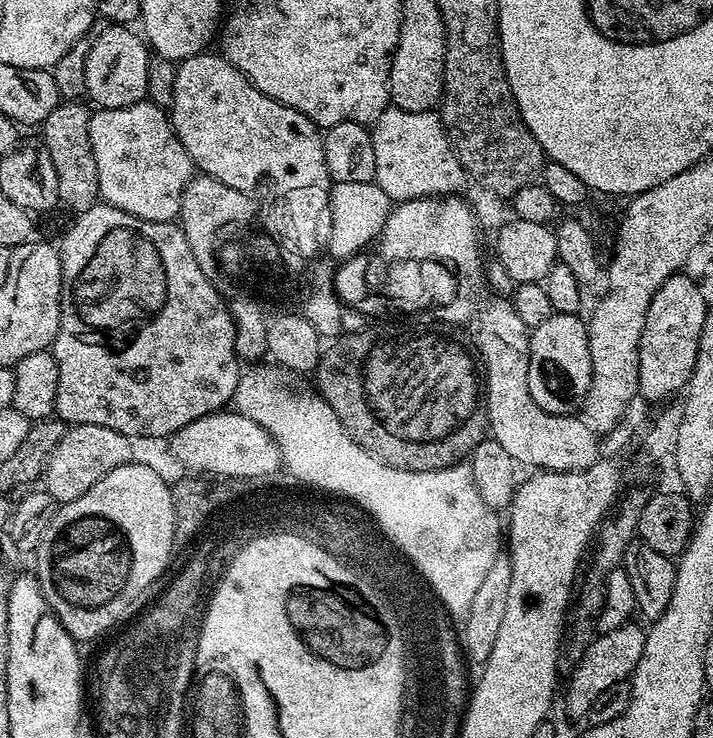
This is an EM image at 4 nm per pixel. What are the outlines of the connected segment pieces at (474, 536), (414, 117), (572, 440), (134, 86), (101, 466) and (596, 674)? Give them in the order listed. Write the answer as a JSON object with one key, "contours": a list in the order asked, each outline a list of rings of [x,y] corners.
{"contours":[[[[257,362],[251,366],[245,367],[240,374],[240,381],[238,382],[238,390],[234,397],[235,411],[241,412],[246,418],[250,418],[254,422],[258,422],[258,426],[262,426],[262,430],[266,430],[274,438],[274,442],[280,451],[280,458],[283,467],[288,468],[288,472],[296,480],[301,480],[304,484],[313,484],[316,488],[325,488],[325,493],[335,494],[337,497],[343,498],[345,501],[351,502],[353,505],[359,506],[371,519],[374,521],[377,528],[408,557],[413,561],[425,580],[428,581],[428,587],[435,592],[436,597],[444,604],[444,609],[447,610],[448,615],[453,618],[462,618],[470,610],[470,602],[474,598],[474,594],[478,590],[479,584],[482,583],[483,576],[490,570],[491,564],[494,562],[496,556],[501,555],[502,552],[502,520],[500,520],[497,513],[490,507],[486,506],[486,502],[482,502],[482,494],[478,494],[478,490],[474,486],[474,478],[472,477],[472,469],[467,463],[461,462],[452,464],[449,468],[439,468],[438,470],[426,470],[425,472],[411,472],[410,470],[402,470],[395,468],[389,464],[384,463],[376,456],[368,452],[360,444],[354,443],[347,432],[344,431],[342,422],[338,418],[338,414],[334,414],[334,410],[330,410],[330,406],[318,394],[308,392],[296,392],[290,388],[286,388],[284,383],[290,379],[289,373],[279,366],[273,366],[268,362]]],[[[395,106],[384,109],[382,115],[371,125],[372,141],[374,142],[375,183],[393,202],[402,200],[417,200],[423,196],[451,196],[463,193],[464,183],[469,183],[470,177],[464,167],[458,162],[452,143],[448,141],[448,132],[444,121],[435,111],[411,112]]],[[[493,299],[478,324],[478,346],[484,375],[484,405],[488,417],[489,433],[510,454],[517,465],[530,466],[550,472],[583,472],[601,459],[598,446],[599,435],[577,415],[550,415],[534,402],[529,390],[529,338],[530,329],[522,322],[509,299]]],[[[109,23],[107,30],[94,38],[94,46],[90,46],[84,91],[87,99],[96,103],[97,109],[129,108],[147,97],[147,75],[150,74],[152,56],[143,35],[132,30],[127,24]]],[[[74,424],[65,431],[64,437],[54,446],[50,458],[44,467],[42,477],[43,491],[48,492],[60,504],[70,502],[74,498],[82,498],[110,470],[129,463],[132,456],[133,441],[127,436],[118,434],[118,430],[110,430],[106,426],[90,426]]],[[[636,622],[623,624],[609,632],[600,632],[590,650],[586,650],[584,657],[571,669],[568,693],[564,696],[565,710],[572,716],[587,717],[590,706],[594,705],[600,694],[623,685],[638,666],[638,658],[642,658],[645,635],[645,629],[640,629]]]]}

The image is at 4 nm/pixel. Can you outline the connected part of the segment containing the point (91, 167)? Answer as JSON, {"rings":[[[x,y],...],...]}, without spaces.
{"rings":[[[61,102],[42,123],[42,146],[49,152],[55,173],[58,174],[59,203],[63,207],[73,208],[73,213],[76,214],[90,210],[101,199],[98,166],[94,162],[94,150],[90,146],[90,112],[82,105],[80,102]]]}

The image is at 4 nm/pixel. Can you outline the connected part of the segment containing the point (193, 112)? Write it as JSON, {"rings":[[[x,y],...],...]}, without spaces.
{"rings":[[[205,50],[175,65],[176,77],[170,119],[172,129],[176,131],[176,137],[182,142],[182,146],[186,146],[186,154],[190,154],[193,165],[203,175],[218,178],[218,182],[226,182],[226,186],[234,186],[234,190],[246,193],[251,193],[252,187],[263,176],[269,176],[277,184],[279,191],[300,186],[328,188],[330,177],[326,170],[321,129],[298,110],[287,108],[282,102],[262,94],[262,90],[255,88],[223,55],[211,56],[210,53],[211,51]]]}

